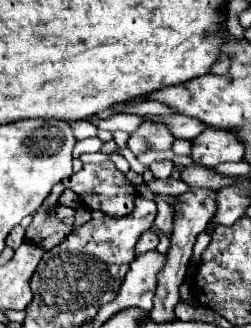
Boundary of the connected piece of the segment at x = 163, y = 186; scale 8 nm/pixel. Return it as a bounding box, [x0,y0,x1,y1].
[147,179,189,196]

